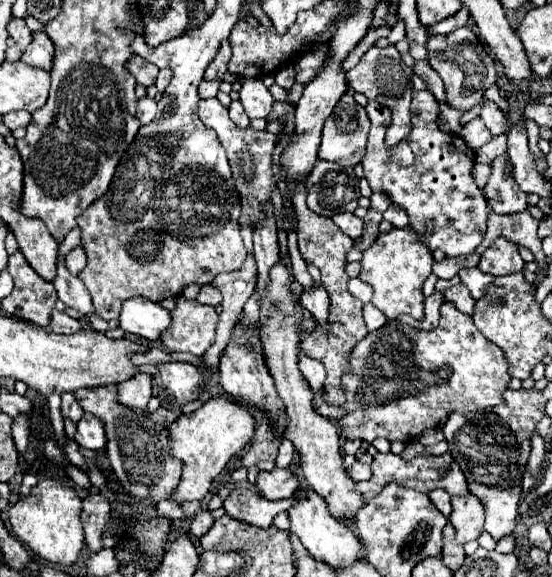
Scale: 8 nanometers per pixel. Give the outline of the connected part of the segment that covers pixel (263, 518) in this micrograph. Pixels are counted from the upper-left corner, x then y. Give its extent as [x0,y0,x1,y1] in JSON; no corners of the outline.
[224,489,298,527]

